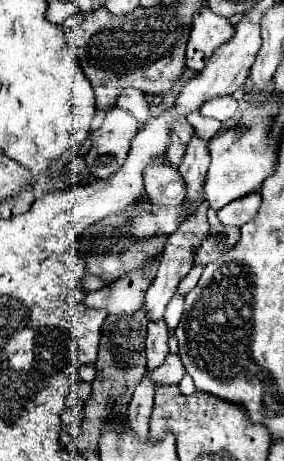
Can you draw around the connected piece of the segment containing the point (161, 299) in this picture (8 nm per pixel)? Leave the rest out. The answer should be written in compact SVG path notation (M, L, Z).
M183 223L177 233L169 235L167 245L163 249L161 265L157 269L157 277L153 279L145 295L145 309L149 319L163 319L165 307L177 293L179 281L193 267L193 251L197 251L199 245L201 237L195 235L195 231L187 227L187 223Z

